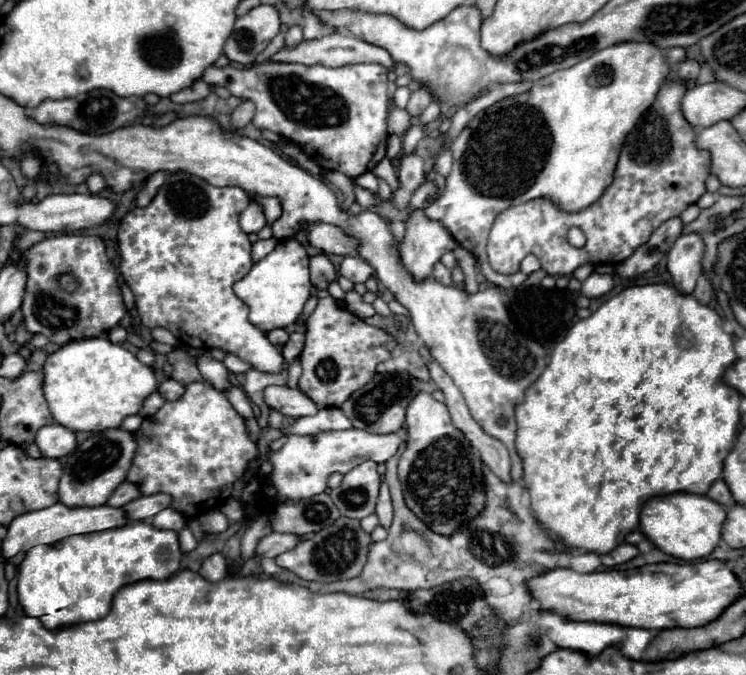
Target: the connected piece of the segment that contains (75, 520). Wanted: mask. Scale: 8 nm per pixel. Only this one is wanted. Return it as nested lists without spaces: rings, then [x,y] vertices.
[[[61,502],[53,504],[51,508],[43,508],[39,512],[25,512],[23,516],[17,516],[11,526],[7,528],[7,538],[1,546],[3,556],[13,562],[19,564],[25,556],[27,550],[31,550],[35,544],[55,544],[55,540],[63,540],[67,536],[73,534],[87,534],[87,532],[101,532],[101,530],[111,530],[111,528],[121,528],[129,522],[127,512],[123,508],[113,508],[113,506],[95,506],[95,508],[87,508],[87,506],[65,506]]]

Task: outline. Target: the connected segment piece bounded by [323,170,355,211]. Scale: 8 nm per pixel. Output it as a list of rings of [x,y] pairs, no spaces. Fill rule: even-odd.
[[[325,170],[323,175],[324,178],[326,177],[329,183],[342,190],[345,200],[341,205],[341,208],[345,211],[348,210],[350,205],[355,202],[353,180],[344,174],[341,174],[341,172],[332,170]]]

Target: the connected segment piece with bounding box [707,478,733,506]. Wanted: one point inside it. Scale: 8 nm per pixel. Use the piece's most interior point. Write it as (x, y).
(719, 492)

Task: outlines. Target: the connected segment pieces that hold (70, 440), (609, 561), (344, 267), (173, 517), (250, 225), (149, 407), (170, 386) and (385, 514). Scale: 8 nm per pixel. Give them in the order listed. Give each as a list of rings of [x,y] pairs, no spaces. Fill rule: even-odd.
[[[49,424],[39,428],[35,444],[39,446],[45,458],[63,458],[77,446],[75,432],[71,432],[61,424]]]
[[[625,542],[625,544],[617,546],[613,552],[601,556],[601,562],[603,562],[605,566],[619,566],[619,564],[629,562],[629,560],[635,558],[637,554],[639,554],[639,548],[633,546],[633,544],[627,544],[627,542]]]
[[[347,256],[341,262],[339,272],[341,272],[341,276],[349,278],[351,282],[367,282],[373,276],[371,264],[367,264],[363,258],[353,258],[353,256]]]
[[[165,508],[161,514],[157,514],[151,524],[155,528],[163,528],[163,530],[183,530],[185,528],[185,518],[175,510],[175,508]]]
[[[253,200],[253,202],[243,210],[243,214],[239,216],[239,224],[241,224],[241,230],[247,232],[247,234],[259,232],[259,230],[267,224],[261,204],[257,204],[257,202]]]
[[[153,392],[147,400],[145,400],[145,404],[143,404],[143,408],[141,408],[141,416],[153,416],[159,408],[163,406],[163,398],[157,394],[157,392]]]
[[[167,378],[165,382],[161,382],[159,386],[159,394],[165,398],[165,400],[179,400],[179,396],[183,396],[185,392],[185,384],[173,380],[173,378]]]
[[[383,482],[381,484],[381,494],[379,494],[379,500],[377,500],[377,516],[381,520],[381,526],[389,528],[391,526],[391,520],[393,520],[393,506],[391,506],[391,496],[389,496],[389,488],[387,484]]]

